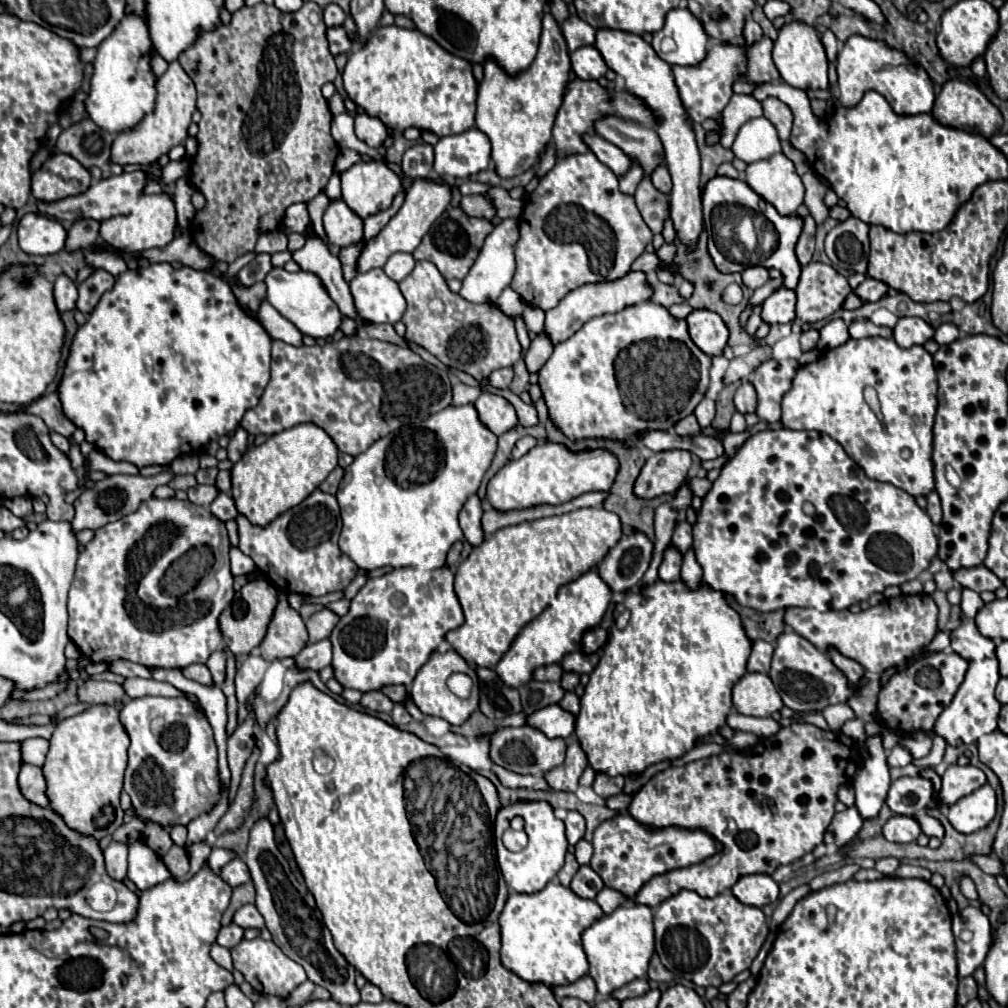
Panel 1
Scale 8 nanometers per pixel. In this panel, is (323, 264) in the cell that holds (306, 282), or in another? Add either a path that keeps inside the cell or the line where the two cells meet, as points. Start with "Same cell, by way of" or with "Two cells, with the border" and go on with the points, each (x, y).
Two cells, with the border (300, 270), (317, 275), (321, 280), (322, 286), (327, 290), (329, 297), (337, 304), (339, 311), (344, 316)

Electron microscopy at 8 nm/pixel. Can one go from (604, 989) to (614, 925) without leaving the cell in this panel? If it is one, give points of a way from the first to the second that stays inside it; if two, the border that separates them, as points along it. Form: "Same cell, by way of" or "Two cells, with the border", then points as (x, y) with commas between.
Same cell, by way of (594, 940)

